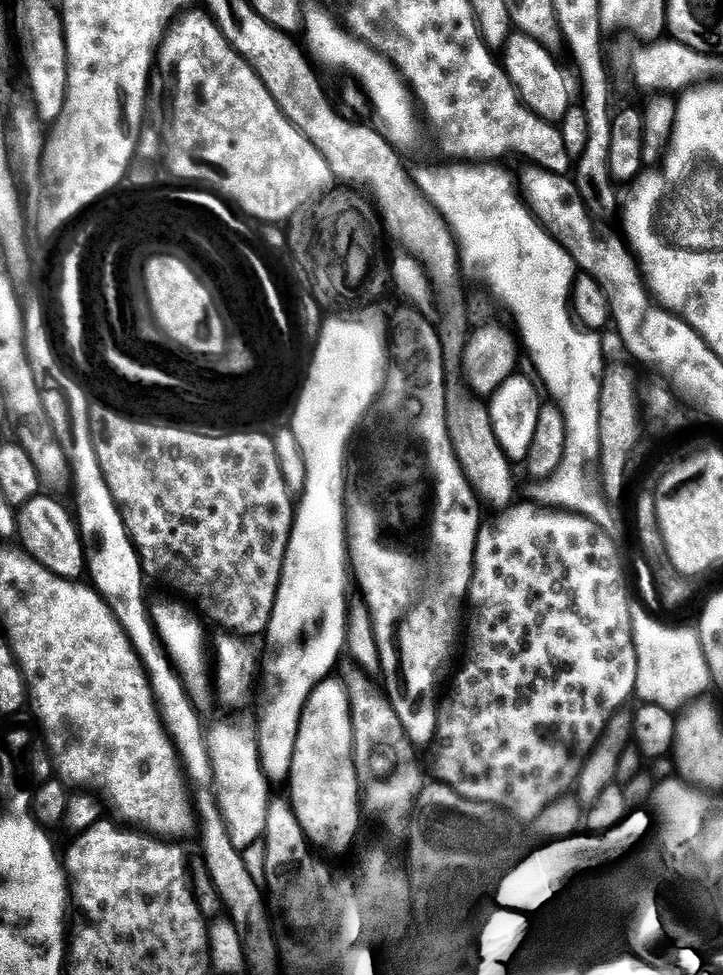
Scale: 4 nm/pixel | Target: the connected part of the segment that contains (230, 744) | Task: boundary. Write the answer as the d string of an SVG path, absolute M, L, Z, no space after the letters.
M255 715L236 716L233 720L220 720L213 728L206 732L208 741L208 753L210 754L210 766L212 767L212 788L216 794L216 804L228 827L230 842L241 850L248 850L252 843L259 841L266 830L266 814L270 803L268 796L269 781L264 777L264 771L260 765L260 743L256 737L258 720Z

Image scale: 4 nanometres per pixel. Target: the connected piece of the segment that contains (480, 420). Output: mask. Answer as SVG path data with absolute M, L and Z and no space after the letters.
M463 383L460 384L448 384L448 433L454 446L454 454L470 482L472 491L485 505L507 505L516 492L516 480L512 477L513 465L494 434L488 404L469 391Z

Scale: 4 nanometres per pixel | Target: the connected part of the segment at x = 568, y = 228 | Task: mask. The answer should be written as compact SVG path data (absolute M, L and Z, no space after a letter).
M528 166L525 169L524 177L518 180L518 184L527 207L544 225L544 229L571 254L577 269L594 277L606 289L611 323L614 328L616 324L623 347L628 350L634 349L632 334L630 334L632 324L642 322L640 312L644 312L644 308L648 306L646 302L654 299L651 291L646 287L646 281L635 255L623 239L596 240L597 229L578 194L575 183L568 176L559 176L535 166Z

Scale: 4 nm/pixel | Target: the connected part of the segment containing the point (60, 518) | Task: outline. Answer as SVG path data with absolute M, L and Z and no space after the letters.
M41 494L30 498L16 513L16 531L23 551L46 570L67 580L80 580L86 572L84 542L73 513L68 512L52 496Z

